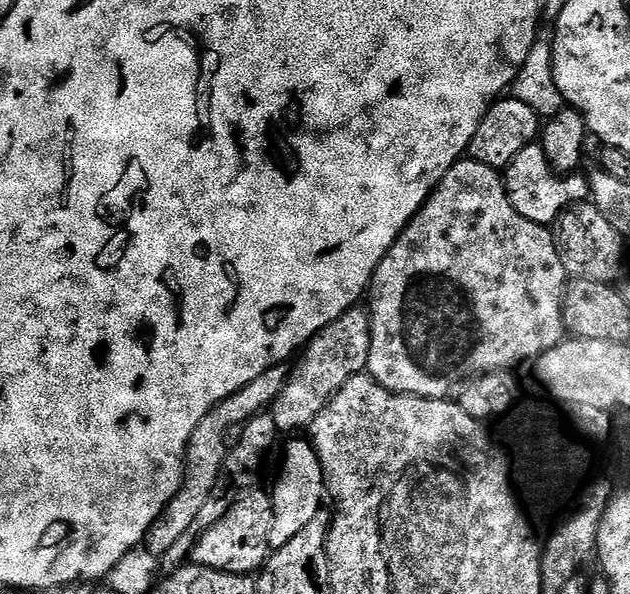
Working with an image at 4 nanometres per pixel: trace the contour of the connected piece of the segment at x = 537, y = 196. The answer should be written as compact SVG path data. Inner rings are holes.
M532 144L521 148L521 152L517 152L517 156L513 156L513 160L507 165L505 171L507 195L513 208L517 208L517 212L521 212L525 220L533 220L537 224L550 227L563 211L588 201L589 182L581 175L579 172L566 176L555 173L542 145Z

